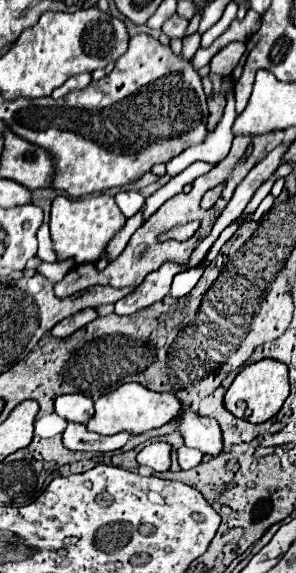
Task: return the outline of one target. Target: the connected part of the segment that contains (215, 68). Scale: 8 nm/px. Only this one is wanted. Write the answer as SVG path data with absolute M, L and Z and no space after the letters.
M241 41L229 43L227 47L223 47L223 49L211 59L211 63L209 63L209 65L211 65L211 73L217 73L217 75L221 75L221 77L231 75L233 69L237 67L239 59L243 57L243 53L245 53L245 43L241 43Z

